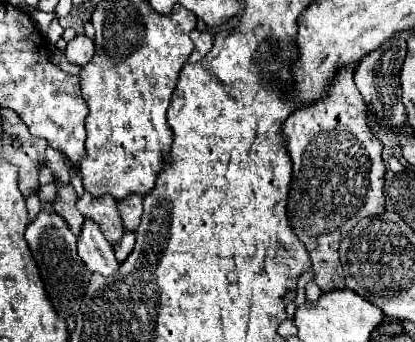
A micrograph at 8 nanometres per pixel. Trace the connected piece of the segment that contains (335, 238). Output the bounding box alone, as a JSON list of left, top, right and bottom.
[281,67,385,291]

